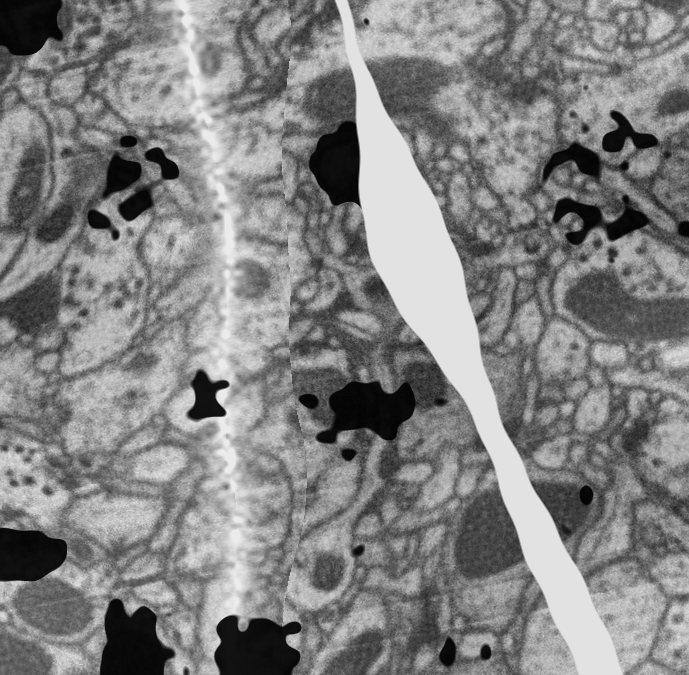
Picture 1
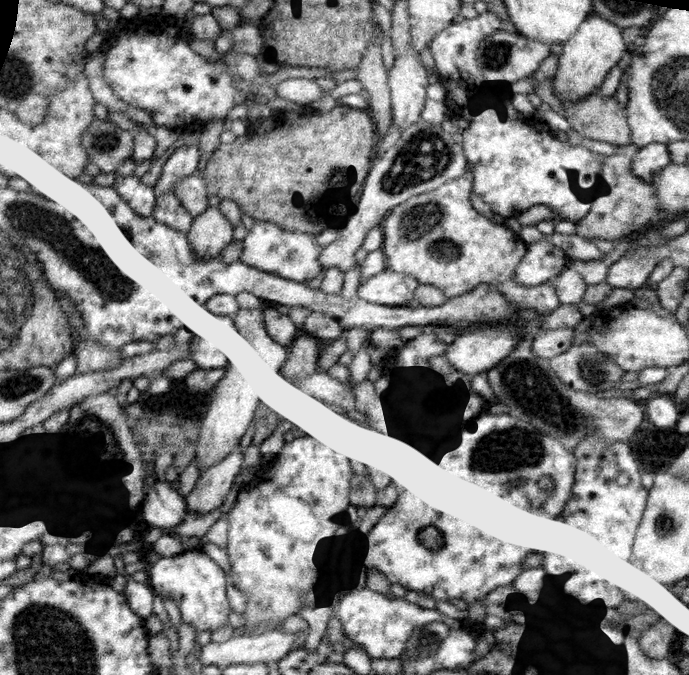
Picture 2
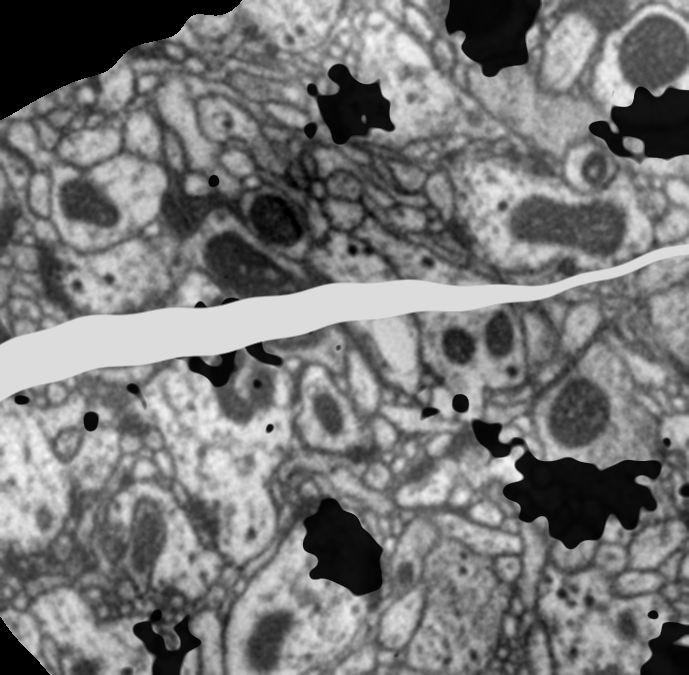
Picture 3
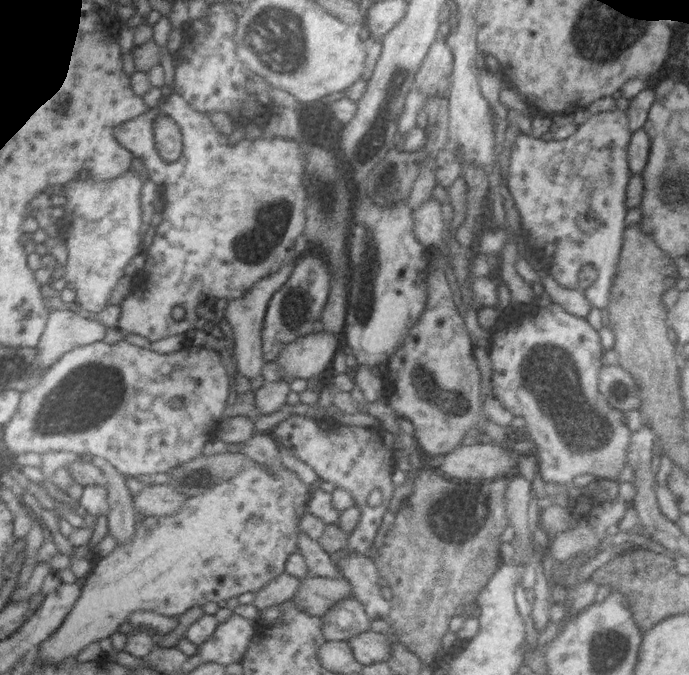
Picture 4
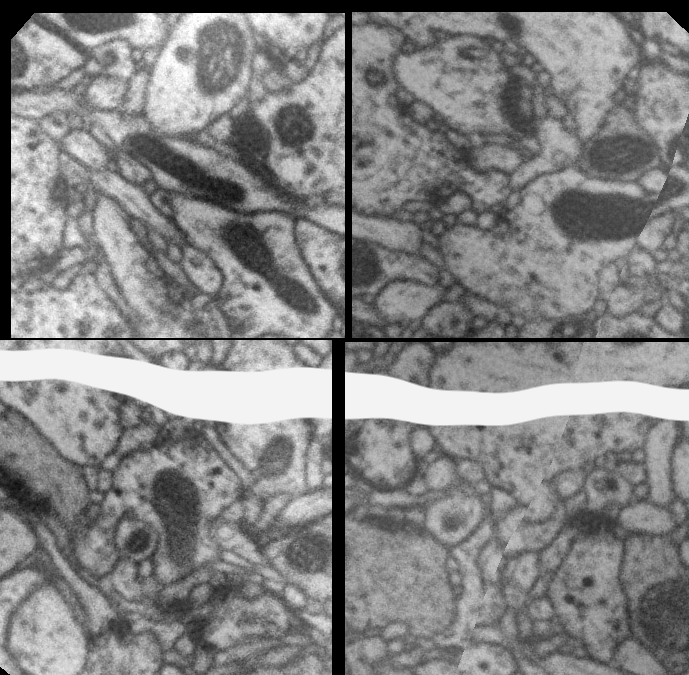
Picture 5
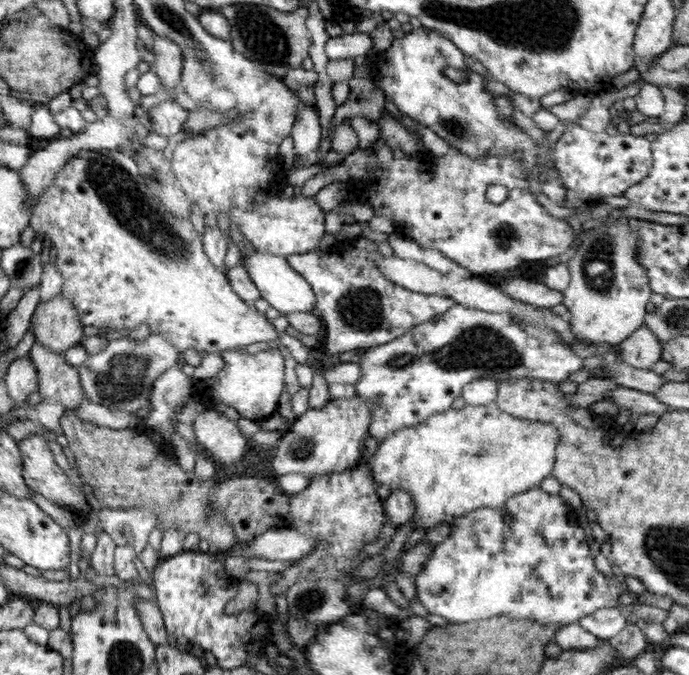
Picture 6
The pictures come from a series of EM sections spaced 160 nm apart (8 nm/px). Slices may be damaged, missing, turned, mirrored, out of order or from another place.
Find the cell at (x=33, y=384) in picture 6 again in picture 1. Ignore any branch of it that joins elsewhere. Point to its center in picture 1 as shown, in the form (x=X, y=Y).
(x=594, y=411)

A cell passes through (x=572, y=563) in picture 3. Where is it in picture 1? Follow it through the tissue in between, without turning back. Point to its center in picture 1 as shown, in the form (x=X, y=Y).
(x=563, y=353)

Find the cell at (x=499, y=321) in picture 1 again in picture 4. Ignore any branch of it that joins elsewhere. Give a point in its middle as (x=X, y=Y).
(x=160, y=500)

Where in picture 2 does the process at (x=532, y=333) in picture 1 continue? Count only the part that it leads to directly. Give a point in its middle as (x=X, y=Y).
(x=294, y=256)

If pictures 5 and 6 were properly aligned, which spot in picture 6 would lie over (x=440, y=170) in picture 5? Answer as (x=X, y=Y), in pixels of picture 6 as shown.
(x=366, y=169)

